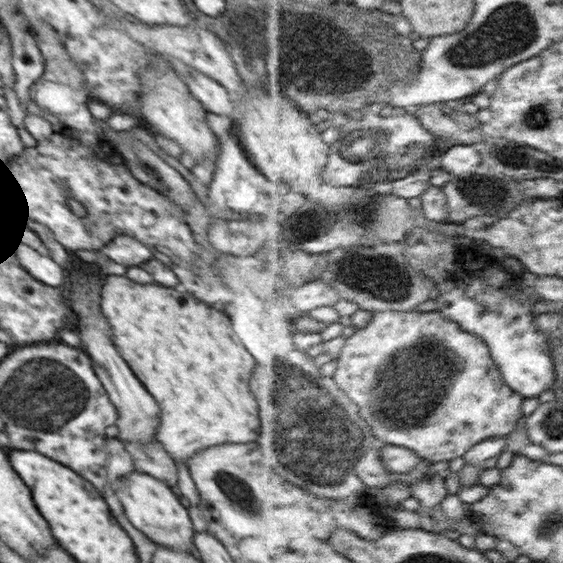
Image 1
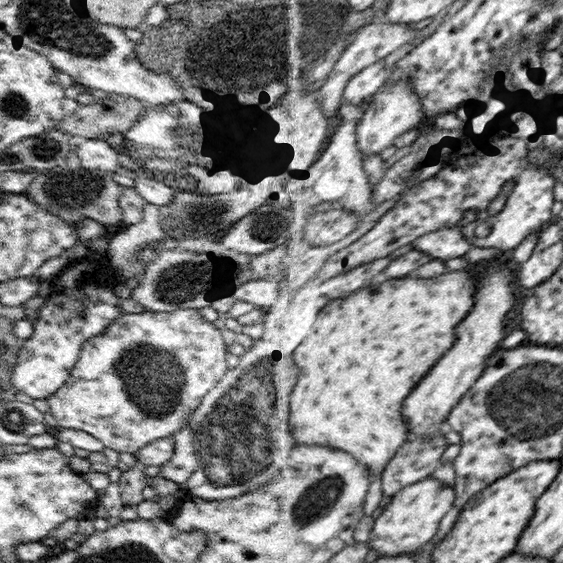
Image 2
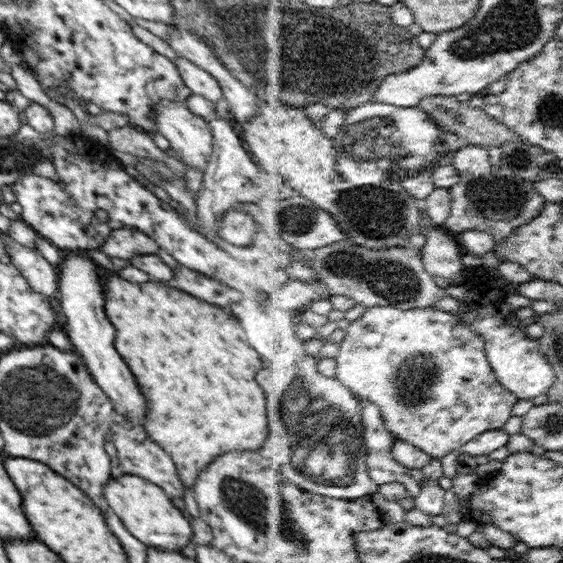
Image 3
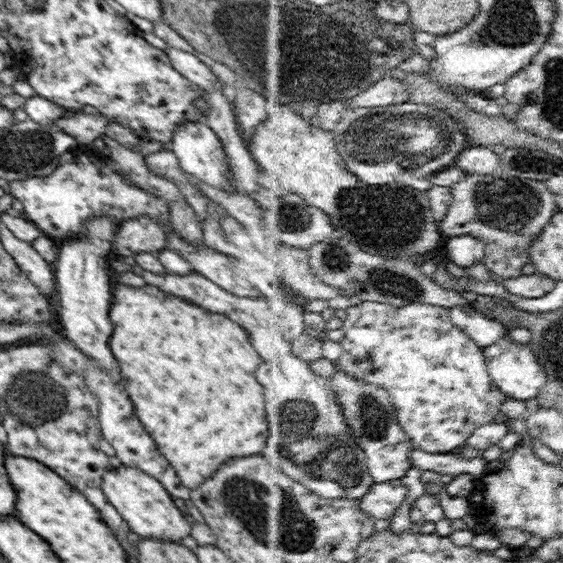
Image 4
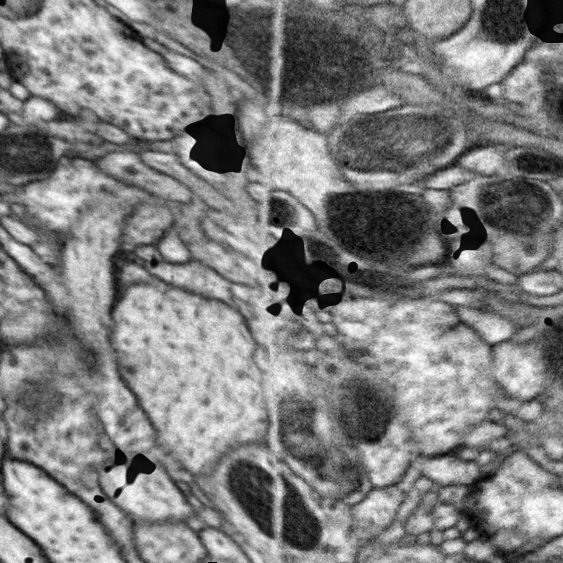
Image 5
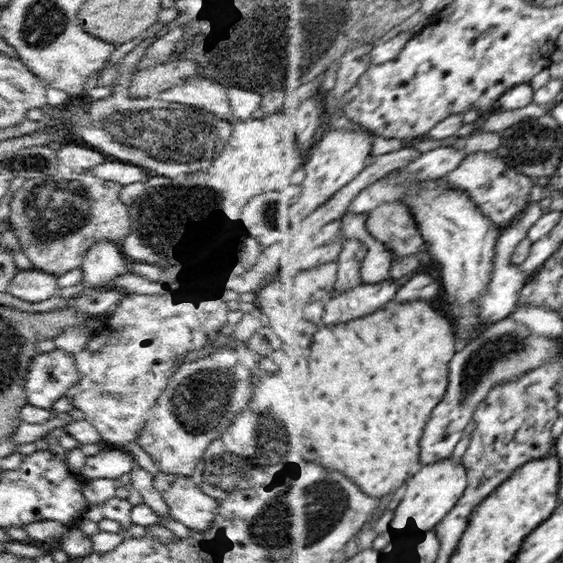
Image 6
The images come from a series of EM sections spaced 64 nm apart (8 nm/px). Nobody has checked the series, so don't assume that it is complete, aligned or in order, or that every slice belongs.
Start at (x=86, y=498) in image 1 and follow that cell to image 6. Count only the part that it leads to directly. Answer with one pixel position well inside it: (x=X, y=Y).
(x=480, y=562)

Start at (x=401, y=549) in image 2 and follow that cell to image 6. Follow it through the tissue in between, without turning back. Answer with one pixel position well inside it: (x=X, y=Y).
(x=426, y=500)

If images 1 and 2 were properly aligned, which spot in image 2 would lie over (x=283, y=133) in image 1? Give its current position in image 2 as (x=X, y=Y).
(x=287, y=129)

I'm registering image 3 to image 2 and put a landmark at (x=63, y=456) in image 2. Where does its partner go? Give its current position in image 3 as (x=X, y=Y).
(x=502, y=462)

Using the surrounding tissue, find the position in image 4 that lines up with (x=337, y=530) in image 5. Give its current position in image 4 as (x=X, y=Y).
(x=335, y=527)

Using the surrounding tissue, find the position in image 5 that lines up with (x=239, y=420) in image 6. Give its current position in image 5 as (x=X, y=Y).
(x=325, y=421)

